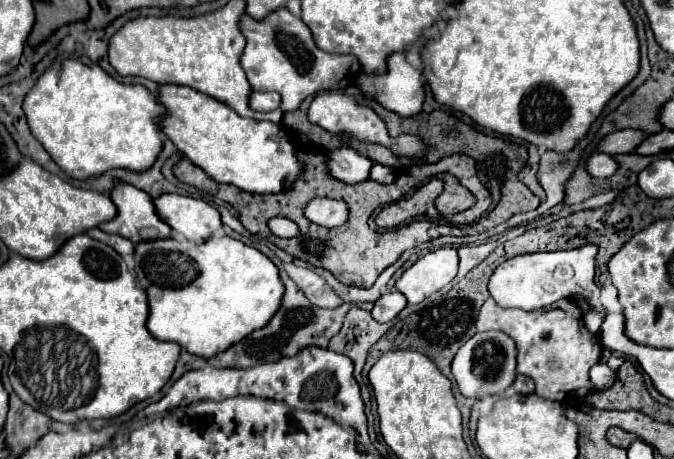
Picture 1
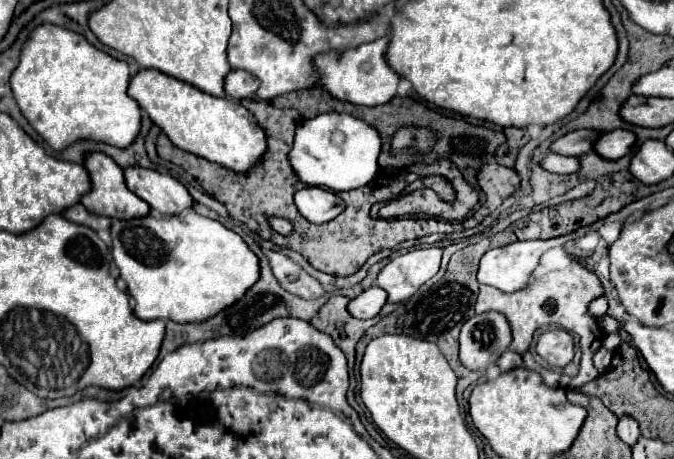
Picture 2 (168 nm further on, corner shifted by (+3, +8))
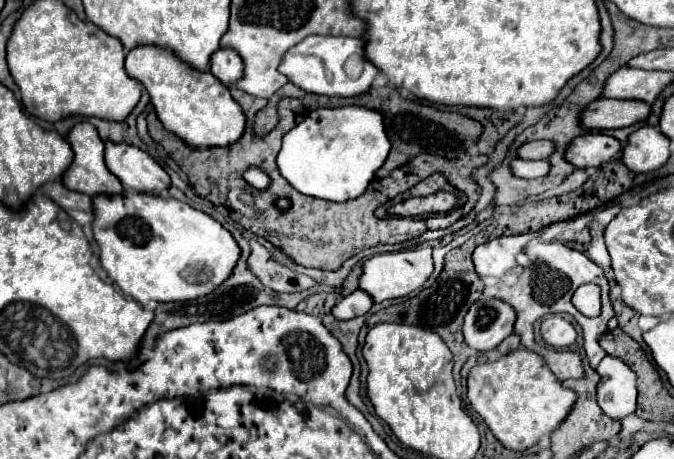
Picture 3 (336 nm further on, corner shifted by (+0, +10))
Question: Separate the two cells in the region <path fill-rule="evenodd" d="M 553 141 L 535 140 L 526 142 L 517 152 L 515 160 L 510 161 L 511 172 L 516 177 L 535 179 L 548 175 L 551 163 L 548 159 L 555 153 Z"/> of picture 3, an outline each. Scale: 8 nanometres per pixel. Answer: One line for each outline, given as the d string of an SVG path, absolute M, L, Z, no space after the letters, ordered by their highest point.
M535 140L526 142L522 145L517 152L517 157L521 159L536 160L546 159L555 153L555 143L553 141Z
M516 158L510 161L511 172L516 177L535 179L548 175L551 170L551 163L546 159L528 160Z

